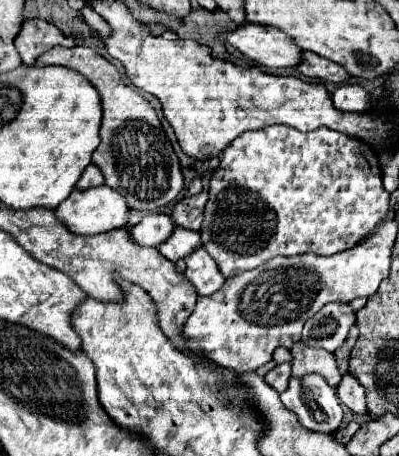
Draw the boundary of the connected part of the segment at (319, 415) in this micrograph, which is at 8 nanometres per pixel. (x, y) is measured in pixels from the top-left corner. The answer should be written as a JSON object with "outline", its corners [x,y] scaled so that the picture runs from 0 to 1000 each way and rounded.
{"outline":[[[794,818],[729,827],[719,857],[704,862],[704,879],[744,910],[749,928],[779,945],[835,950],[855,932],[860,893],[840,853]]]}

